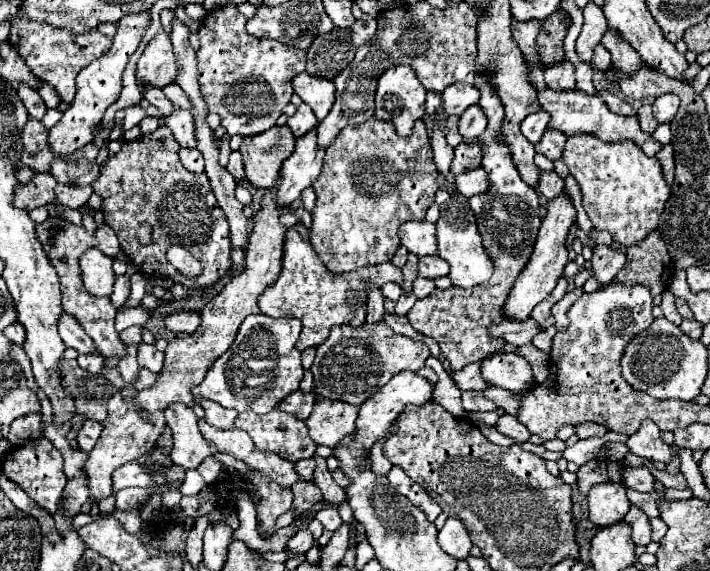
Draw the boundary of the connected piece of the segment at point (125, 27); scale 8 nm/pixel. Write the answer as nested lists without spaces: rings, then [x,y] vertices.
[[[143,12],[139,16],[131,14],[131,16],[123,18],[123,22],[119,22],[119,26],[117,26],[117,34],[113,36],[113,44],[111,44],[109,52],[103,58],[97,58],[95,62],[91,62],[89,66],[85,66],[79,72],[75,100],[69,104],[63,118],[49,132],[49,142],[51,142],[51,148],[53,148],[55,154],[69,154],[69,152],[81,150],[85,144],[89,144],[93,140],[95,128],[99,126],[105,110],[121,94],[123,70],[125,70],[131,54],[137,50],[137,46],[141,42],[141,36],[143,36],[143,30],[147,26],[149,26],[149,12]]]

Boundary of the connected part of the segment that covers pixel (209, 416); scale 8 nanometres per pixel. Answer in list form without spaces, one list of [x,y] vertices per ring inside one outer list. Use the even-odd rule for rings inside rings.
[[[203,400],[203,402],[199,402],[199,404],[203,406],[203,410],[205,410],[205,420],[207,420],[211,426],[221,428],[221,430],[233,428],[233,422],[235,422],[235,416],[237,416],[235,410],[227,410],[227,408],[223,408],[223,406],[219,406],[219,404],[211,402],[211,400]]]

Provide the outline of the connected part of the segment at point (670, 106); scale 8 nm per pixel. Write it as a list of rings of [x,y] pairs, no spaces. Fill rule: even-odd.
[[[661,94],[653,102],[653,116],[657,118],[659,124],[671,122],[673,116],[677,114],[677,108],[679,108],[679,96],[675,96],[675,94]]]

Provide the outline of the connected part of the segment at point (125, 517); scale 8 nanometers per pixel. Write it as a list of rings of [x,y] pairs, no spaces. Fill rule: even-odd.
[[[135,508],[135,510],[125,510],[125,512],[121,512],[121,510],[115,510],[113,512],[113,516],[119,520],[119,522],[123,522],[123,526],[127,526],[127,530],[131,530],[131,532],[137,532],[139,528],[141,528],[141,512],[139,512],[139,508]]]

